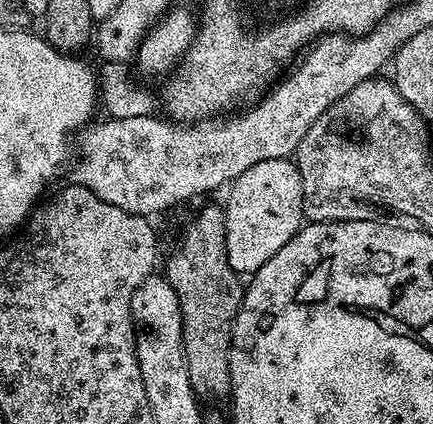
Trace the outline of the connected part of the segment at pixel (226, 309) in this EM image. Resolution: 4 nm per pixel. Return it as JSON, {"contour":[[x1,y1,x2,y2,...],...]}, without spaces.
{"contour":[[220,206,203,208,186,225,177,248,165,263,163,277,175,289,175,297,179,297,181,345,185,348,185,364,193,392,209,399,216,395,228,396,229,346,233,322,241,308,243,279,227,261,225,213]]}

